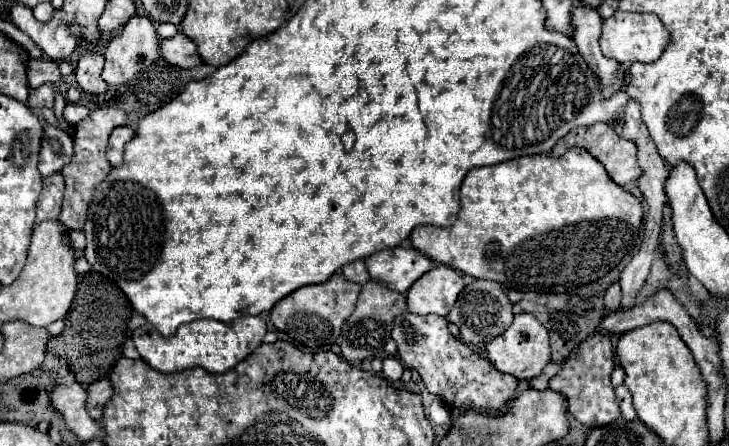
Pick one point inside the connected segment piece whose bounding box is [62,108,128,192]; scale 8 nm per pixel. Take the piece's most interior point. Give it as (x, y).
(89, 166)

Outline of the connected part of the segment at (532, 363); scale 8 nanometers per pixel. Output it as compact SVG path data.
M518 312L518 314L514 314L514 322L510 324L510 328L502 336L488 342L486 352L488 352L488 360L494 364L496 370L508 372L518 380L532 380L550 362L548 330L536 320L534 314Z

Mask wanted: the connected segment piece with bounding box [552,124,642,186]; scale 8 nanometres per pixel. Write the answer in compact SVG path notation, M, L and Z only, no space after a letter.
M594 124L594 126L584 126L584 128L574 128L572 132L568 132L568 136L564 136L564 140L560 140L556 144L556 148L552 150L552 156L562 156L568 148L574 148L574 146L580 146L584 150L588 150L596 160L600 160L606 168L606 172L610 174L610 178L620 184L620 186L626 186L634 180L640 178L640 168L638 168L638 162L636 162L636 144L632 144L630 140L624 140L620 138L614 128L610 124Z

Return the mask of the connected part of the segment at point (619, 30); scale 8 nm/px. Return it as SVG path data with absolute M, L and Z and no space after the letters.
M616 10L614 16L604 20L602 36L600 36L600 48L604 56L614 58L620 64L656 62L668 44L670 44L670 34L656 14L634 14L624 10Z

